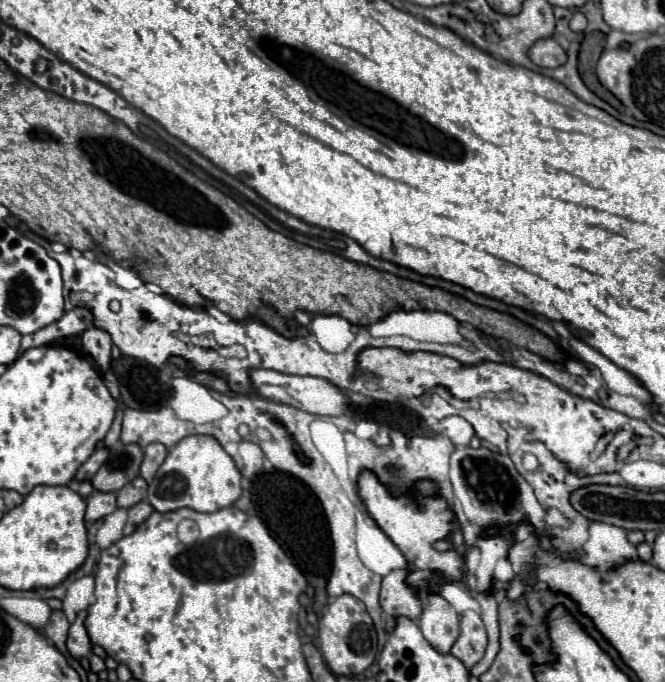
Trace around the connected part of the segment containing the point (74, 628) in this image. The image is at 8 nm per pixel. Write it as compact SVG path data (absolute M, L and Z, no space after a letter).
M80 611L80 613L76 615L76 621L70 625L70 633L68 633L68 641L66 641L68 651L70 651L72 657L76 657L76 659L86 657L86 655L90 653L90 649L92 649L90 637L88 637L88 633L86 633L86 629L84 629L84 619L86 619L86 611Z

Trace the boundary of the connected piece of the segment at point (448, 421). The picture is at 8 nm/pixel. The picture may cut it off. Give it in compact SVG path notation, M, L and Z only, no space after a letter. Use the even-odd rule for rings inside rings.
M458 415L442 419L440 421L440 433L446 435L454 445L468 445L470 439L474 437L472 425L466 419L458 417Z

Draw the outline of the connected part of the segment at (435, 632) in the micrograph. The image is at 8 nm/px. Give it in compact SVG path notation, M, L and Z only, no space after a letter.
M428 593L418 625L426 641L442 653L450 653L450 647L460 635L460 617L456 609L438 593Z

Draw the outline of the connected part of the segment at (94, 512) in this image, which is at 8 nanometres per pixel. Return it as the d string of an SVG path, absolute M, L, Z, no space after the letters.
M94 491L88 499L86 499L86 521L94 523L104 519L106 515L116 511L116 495L114 493L100 493Z

